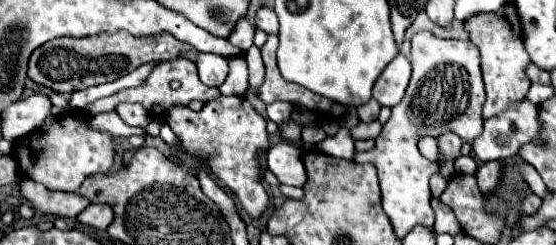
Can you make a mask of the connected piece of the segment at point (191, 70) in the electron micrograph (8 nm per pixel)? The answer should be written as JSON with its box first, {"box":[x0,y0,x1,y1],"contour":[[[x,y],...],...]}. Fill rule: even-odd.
{"box":[86,57,220,115],"contour":[[[178,57],[178,59],[172,59],[172,61],[162,61],[162,63],[158,63],[142,85],[130,87],[130,89],[122,89],[122,91],[110,95],[110,97],[104,97],[104,99],[98,99],[98,101],[90,103],[90,105],[86,107],[86,113],[88,113],[88,115],[98,115],[98,113],[116,109],[116,105],[122,103],[122,101],[128,101],[128,103],[140,103],[150,115],[166,115],[168,109],[174,107],[174,105],[188,105],[188,101],[192,101],[192,99],[210,101],[210,99],[214,99],[214,97],[218,97],[218,95],[220,95],[220,91],[218,91],[216,87],[202,85],[202,81],[198,79],[198,71],[196,71],[194,61],[184,59],[184,57]],[[172,79],[178,79],[178,81],[182,83],[180,89],[174,91],[174,89],[170,87],[170,81],[172,81]]]}

